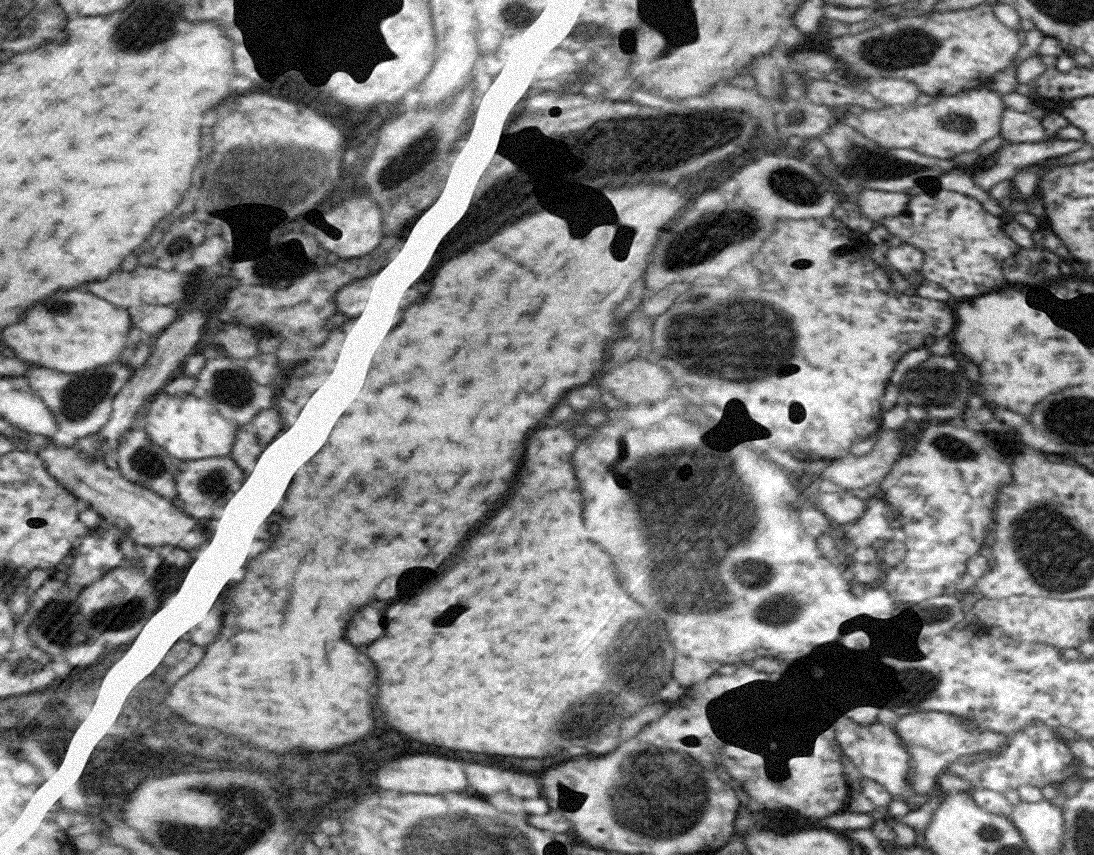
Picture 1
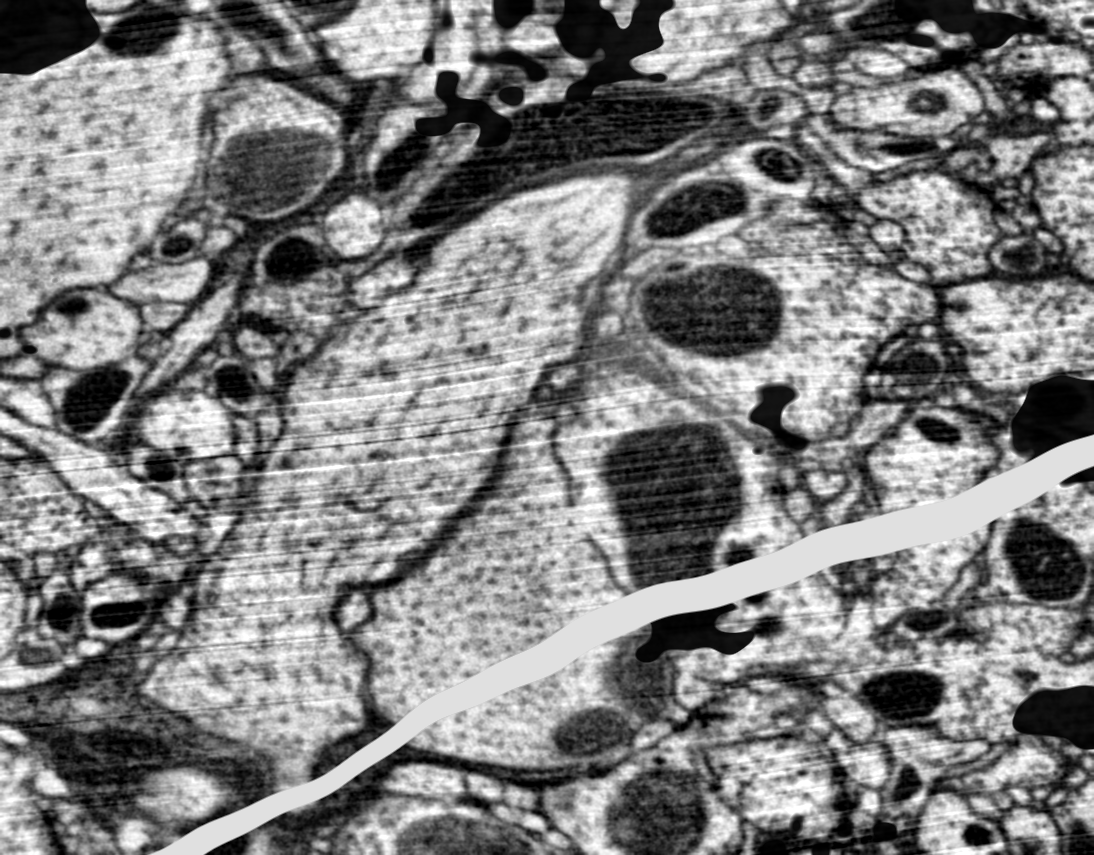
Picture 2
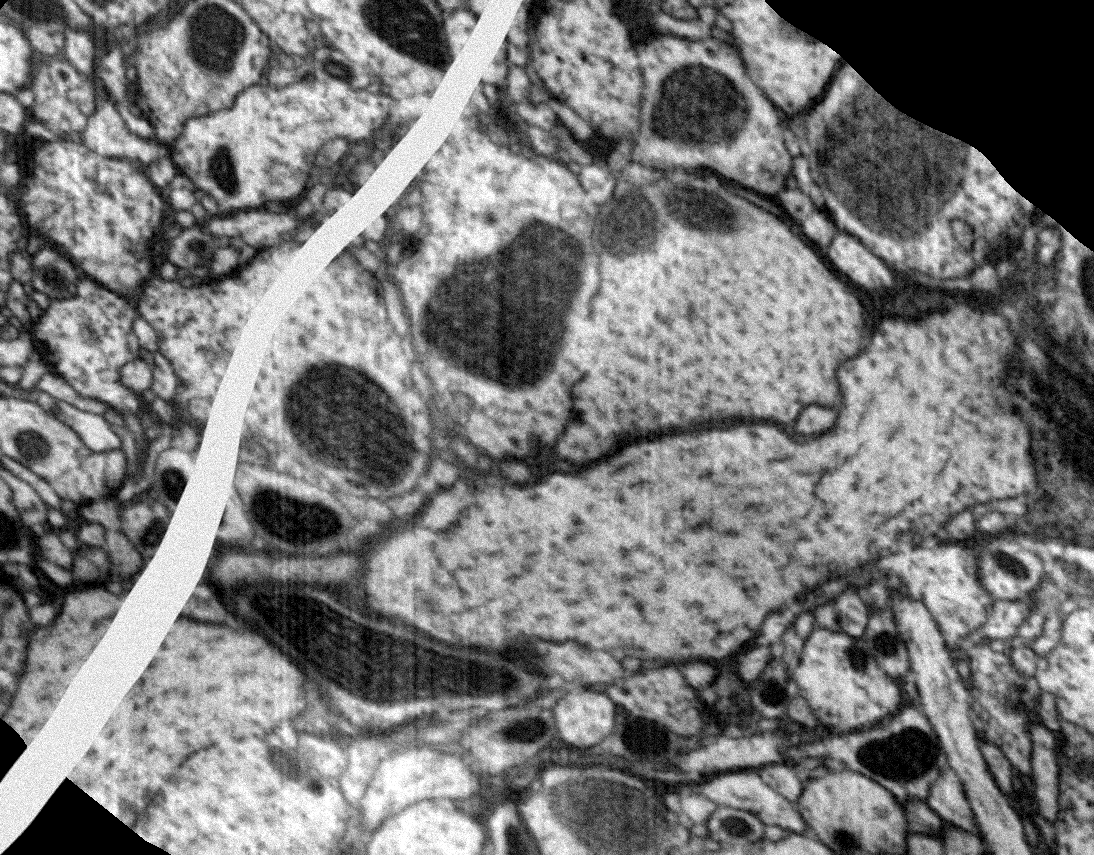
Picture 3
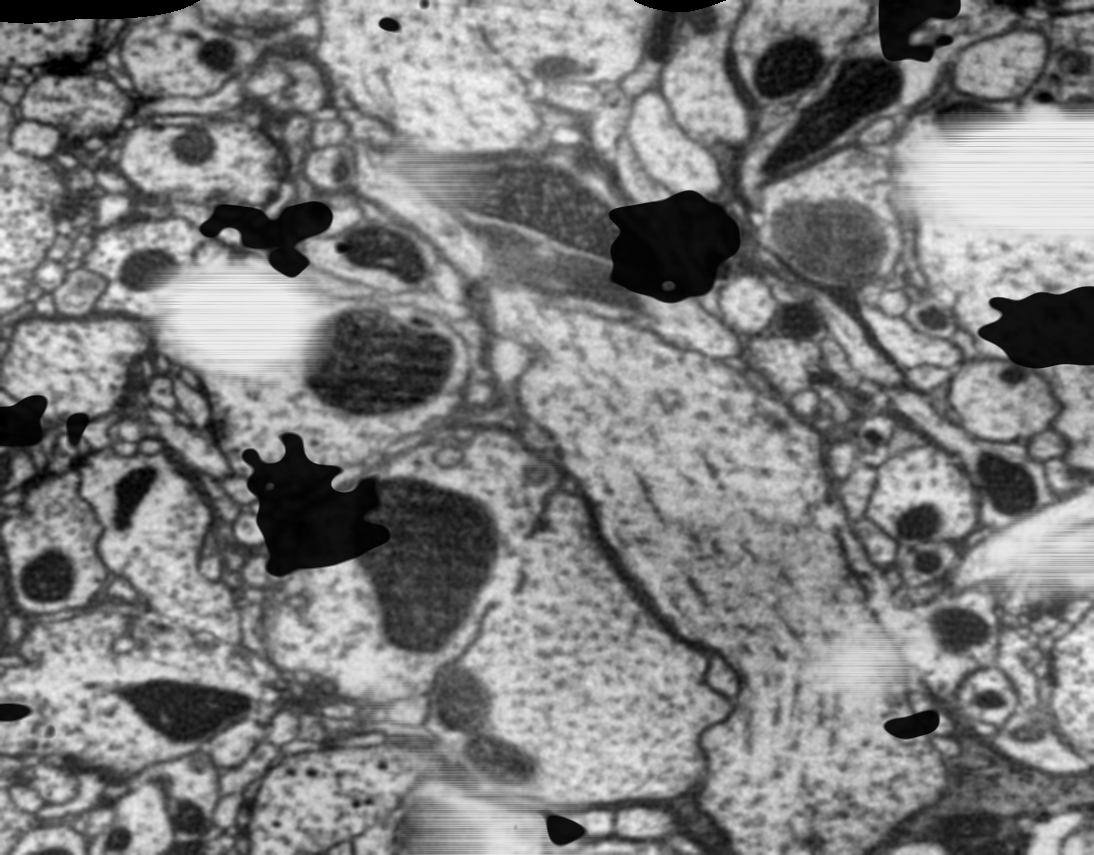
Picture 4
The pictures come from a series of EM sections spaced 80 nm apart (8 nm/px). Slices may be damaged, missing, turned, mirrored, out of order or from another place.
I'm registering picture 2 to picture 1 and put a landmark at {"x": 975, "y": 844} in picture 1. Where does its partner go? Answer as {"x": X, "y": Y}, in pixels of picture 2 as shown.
{"x": 966, "y": 847}

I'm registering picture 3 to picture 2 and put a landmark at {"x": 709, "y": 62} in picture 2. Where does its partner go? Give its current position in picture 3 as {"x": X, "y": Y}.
{"x": 203, "y": 637}

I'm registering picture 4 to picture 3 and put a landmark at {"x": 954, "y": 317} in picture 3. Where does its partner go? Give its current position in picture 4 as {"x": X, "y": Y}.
{"x": 757, "y": 843}

